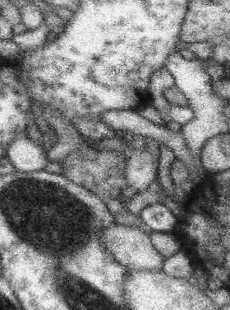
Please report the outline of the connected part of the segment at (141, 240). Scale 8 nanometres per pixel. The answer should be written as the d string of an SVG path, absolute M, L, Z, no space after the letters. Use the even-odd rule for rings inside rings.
M136 224L105 227L101 243L117 263L128 269L159 271L163 267L164 257L151 245L149 234Z

